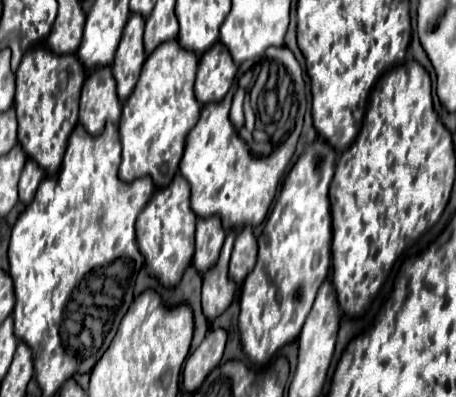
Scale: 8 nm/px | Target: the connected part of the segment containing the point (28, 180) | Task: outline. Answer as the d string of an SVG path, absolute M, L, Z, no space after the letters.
M27 160L25 164L25 172L21 174L21 180L19 180L19 200L23 204L31 204L33 202L33 196L37 192L37 186L39 182L43 180L43 170L39 168L37 162L33 160Z

